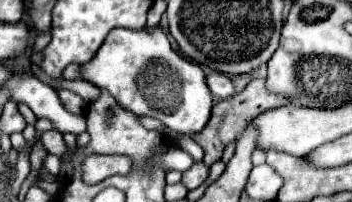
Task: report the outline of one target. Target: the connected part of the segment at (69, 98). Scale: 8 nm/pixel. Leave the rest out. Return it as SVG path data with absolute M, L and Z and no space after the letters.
M63 88L57 89L57 94L62 104L69 112L74 114L83 113L86 103L80 96Z

